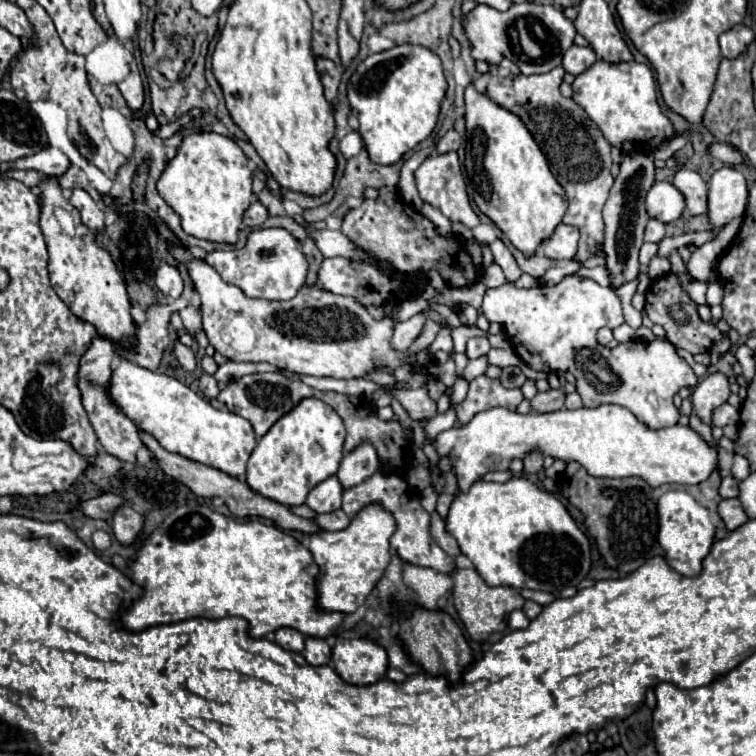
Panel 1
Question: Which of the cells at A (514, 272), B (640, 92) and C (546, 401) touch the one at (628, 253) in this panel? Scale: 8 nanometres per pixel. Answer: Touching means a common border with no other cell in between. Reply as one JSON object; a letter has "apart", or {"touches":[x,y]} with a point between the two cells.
{"A":"apart","B":{"touches":[638,152]},"C":"apart"}

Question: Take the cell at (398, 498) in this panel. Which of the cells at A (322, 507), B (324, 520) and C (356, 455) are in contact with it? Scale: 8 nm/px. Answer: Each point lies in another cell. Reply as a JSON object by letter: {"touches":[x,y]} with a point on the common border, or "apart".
{"A":{"touches":[341,499]},"B":{"touches":[346,513]},"C":{"touches":[364,479]}}

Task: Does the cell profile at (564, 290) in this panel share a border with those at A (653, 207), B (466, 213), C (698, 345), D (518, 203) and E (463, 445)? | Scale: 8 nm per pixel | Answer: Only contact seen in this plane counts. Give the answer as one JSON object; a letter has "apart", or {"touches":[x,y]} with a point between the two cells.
{"A":"apart","B":"apart","C":{"touches":[671,343]},"D":"apart","E":{"touches":[631,413]}}

